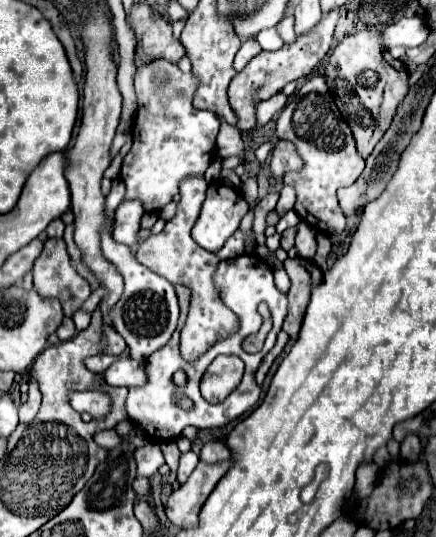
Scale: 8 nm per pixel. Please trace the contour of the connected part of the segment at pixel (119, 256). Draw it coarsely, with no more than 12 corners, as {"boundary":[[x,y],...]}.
{"boundary":[[101,230],[101,252],[125,282],[109,310],[143,362],[177,328],[175,288]]}

